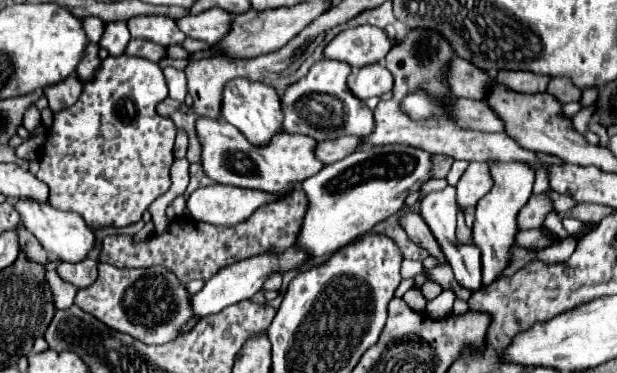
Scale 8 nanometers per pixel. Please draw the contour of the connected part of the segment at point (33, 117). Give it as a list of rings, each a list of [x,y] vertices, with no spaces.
[[[32,104],[32,108],[26,110],[26,116],[24,116],[24,120],[22,120],[22,126],[24,126],[26,130],[34,130],[38,124],[40,124],[40,110]]]

